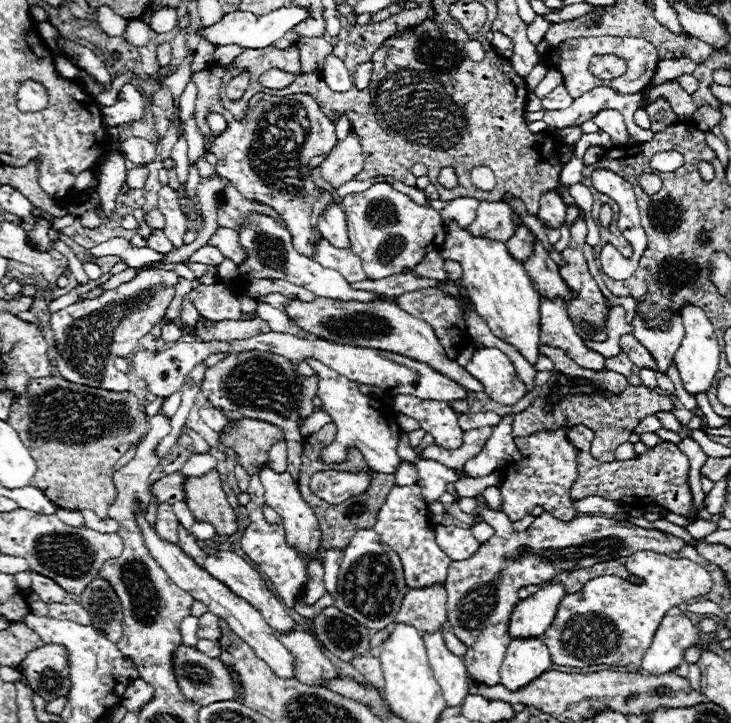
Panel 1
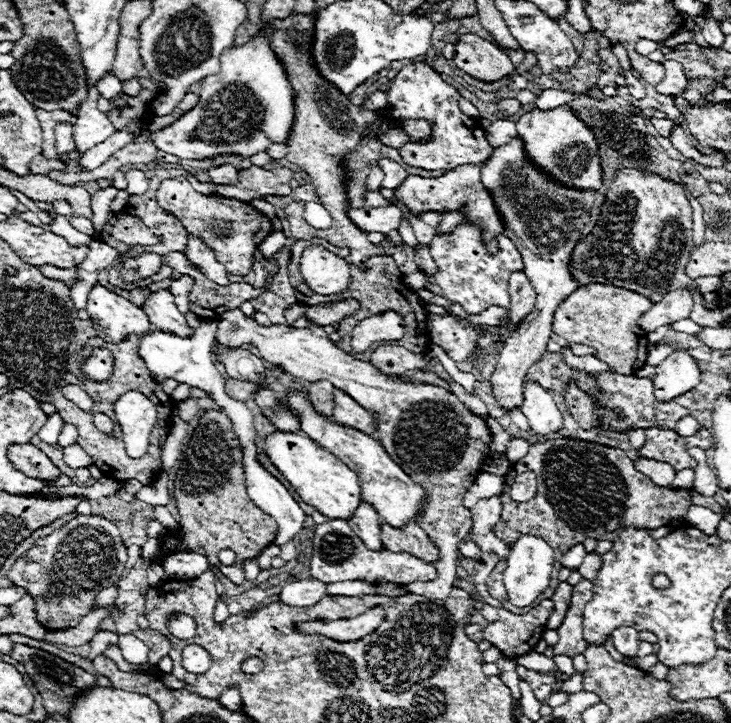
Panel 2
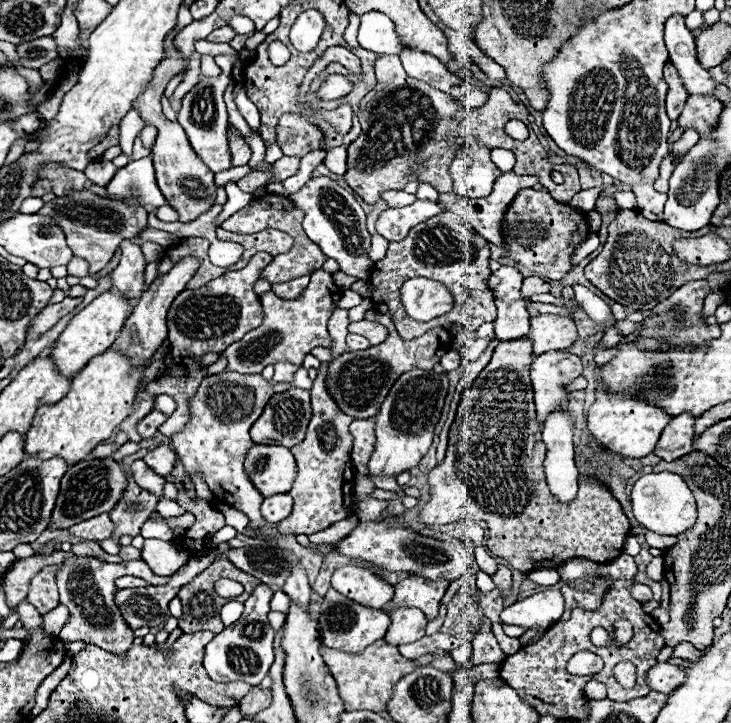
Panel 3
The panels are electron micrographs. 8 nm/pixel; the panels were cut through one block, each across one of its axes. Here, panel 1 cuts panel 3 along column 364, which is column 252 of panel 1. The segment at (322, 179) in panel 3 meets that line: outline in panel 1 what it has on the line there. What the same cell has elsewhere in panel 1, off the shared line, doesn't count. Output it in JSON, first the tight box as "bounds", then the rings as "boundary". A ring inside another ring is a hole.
{"bounds":[238,214,396,304],"boundary":[[[250,214],[246,220],[246,228],[240,230],[240,244],[246,248],[248,258],[244,264],[238,268],[240,276],[252,280],[252,278],[274,278],[274,280],[288,280],[296,286],[302,286],[310,290],[312,294],[320,298],[330,298],[330,300],[344,300],[344,302],[372,302],[372,300],[388,300],[396,304],[396,296],[384,296],[376,292],[366,292],[366,290],[354,290],[350,288],[348,280],[332,270],[332,268],[322,268],[320,264],[312,262],[310,258],[298,254],[292,246],[292,236],[286,228],[280,228],[274,218]]]}

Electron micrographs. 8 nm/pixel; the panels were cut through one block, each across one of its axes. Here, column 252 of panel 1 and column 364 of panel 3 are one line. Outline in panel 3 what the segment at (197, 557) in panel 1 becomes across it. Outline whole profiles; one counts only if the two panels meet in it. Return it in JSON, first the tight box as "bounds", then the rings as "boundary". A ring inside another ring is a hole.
{"bounds":[332,566,394,610],"boundary":[[[342,566],[332,576],[332,588],[348,600],[358,602],[372,610],[382,610],[394,594],[394,586],[380,580],[368,568]]]}

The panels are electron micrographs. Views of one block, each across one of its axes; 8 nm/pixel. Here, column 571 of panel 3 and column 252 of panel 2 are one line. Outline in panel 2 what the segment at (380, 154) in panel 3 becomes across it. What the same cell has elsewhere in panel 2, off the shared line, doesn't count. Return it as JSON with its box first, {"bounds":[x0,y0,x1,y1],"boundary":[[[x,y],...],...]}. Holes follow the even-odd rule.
{"bounds":[216,166,292,202],"boundary":[[[250,166],[238,172],[236,184],[216,184],[216,192],[224,198],[236,198],[242,202],[250,202],[254,198],[264,200],[266,196],[290,196],[290,180],[292,170],[274,168],[264,170],[260,166]]]}

